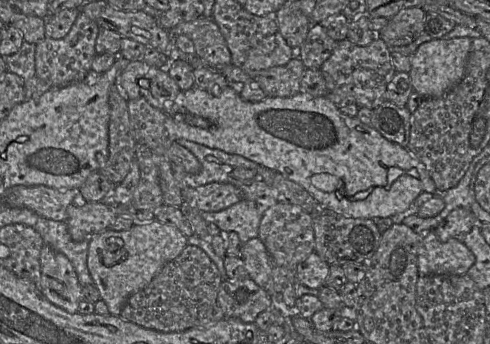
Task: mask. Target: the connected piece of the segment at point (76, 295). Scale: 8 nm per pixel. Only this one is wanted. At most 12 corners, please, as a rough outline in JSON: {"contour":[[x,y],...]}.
{"contour":[[44,244],[39,289],[77,313],[83,286],[69,259]]}

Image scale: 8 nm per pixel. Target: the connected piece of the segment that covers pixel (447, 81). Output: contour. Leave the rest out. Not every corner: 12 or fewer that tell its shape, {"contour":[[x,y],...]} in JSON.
{"contour":[[432,39],[411,53],[413,90],[441,97],[464,77],[472,39]]}

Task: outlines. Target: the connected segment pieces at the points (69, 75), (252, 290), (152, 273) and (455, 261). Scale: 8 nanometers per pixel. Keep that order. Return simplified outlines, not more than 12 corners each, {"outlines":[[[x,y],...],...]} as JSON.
{"outlines":[[[80,13],[63,39],[36,45],[36,76],[54,86],[83,81],[100,26]],[[248,276],[223,280],[217,302],[225,318],[254,323],[275,309]],[[157,219],[93,234],[88,268],[109,313],[187,245]],[[422,235],[419,276],[464,275],[474,254],[460,239]]]}

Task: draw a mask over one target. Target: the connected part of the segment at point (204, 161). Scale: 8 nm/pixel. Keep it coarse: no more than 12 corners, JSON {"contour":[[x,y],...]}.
{"contour":[[194,141],[176,142],[201,164],[189,186],[228,183],[241,200],[203,220],[242,244],[278,202],[275,171]]}

